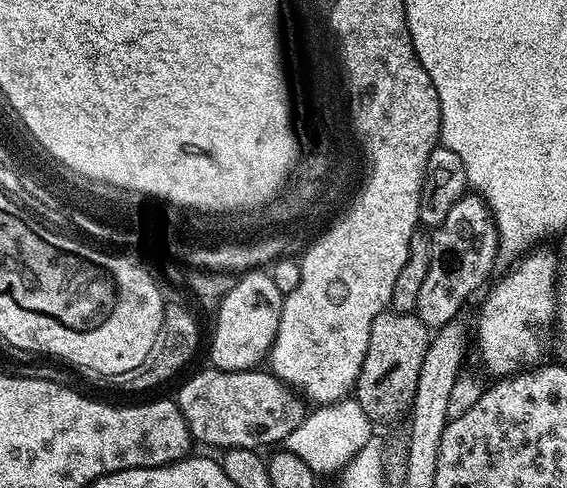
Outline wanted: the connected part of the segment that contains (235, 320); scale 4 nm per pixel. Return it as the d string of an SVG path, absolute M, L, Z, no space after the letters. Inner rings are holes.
M251 269L242 275L232 292L216 307L218 323L214 326L214 339L210 342L209 362L216 370L252 370L261 367L267 361L280 328L284 297L280 288L276 288L265 269Z

